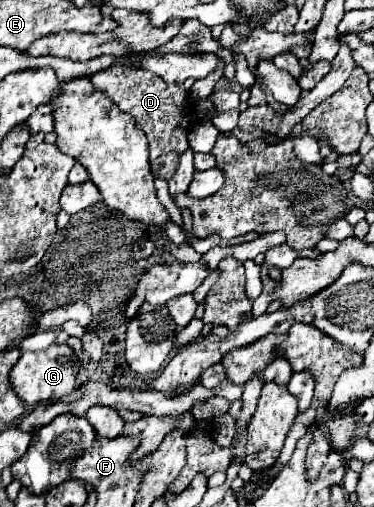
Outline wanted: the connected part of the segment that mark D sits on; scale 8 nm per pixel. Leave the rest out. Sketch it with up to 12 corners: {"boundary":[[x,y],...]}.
{"boundary":[[136,67],[90,77],[146,133],[154,177],[188,149],[182,85]]}

